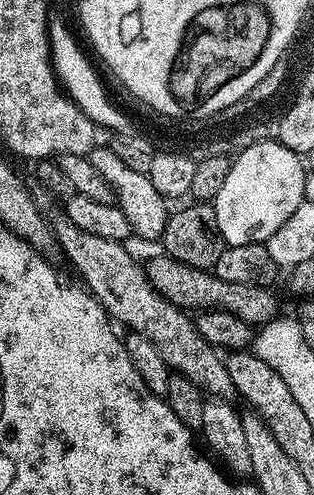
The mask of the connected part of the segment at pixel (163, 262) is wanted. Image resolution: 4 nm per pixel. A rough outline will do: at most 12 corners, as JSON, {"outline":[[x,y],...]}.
{"outline":[[168,256],[149,283],[186,312],[225,311],[260,328],[278,317],[272,289],[227,284]]}

